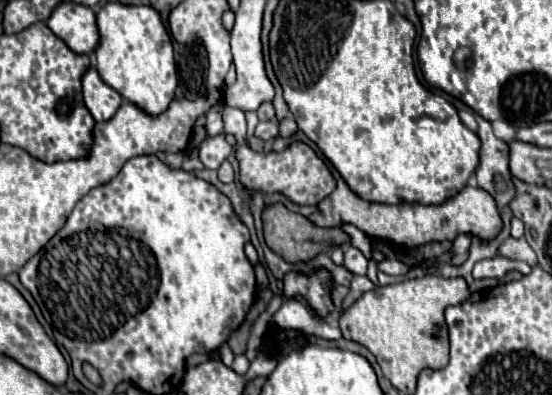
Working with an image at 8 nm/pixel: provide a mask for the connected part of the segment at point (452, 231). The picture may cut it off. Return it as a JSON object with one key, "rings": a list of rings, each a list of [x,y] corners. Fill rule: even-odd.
{"rings":[[[301,130],[293,138],[276,138],[273,141],[273,150],[277,152],[284,151],[294,140],[307,143],[317,153],[318,157],[324,161],[336,179],[335,191],[331,195],[327,195],[327,199],[323,199],[317,205],[317,213],[315,213],[317,219],[311,219],[315,225],[341,227],[343,223],[349,223],[349,225],[355,225],[357,229],[361,229],[369,237],[385,239],[385,241],[391,241],[395,245],[403,245],[403,247],[417,247],[417,245],[425,245],[425,243],[431,243],[431,241],[453,241],[459,233],[481,235],[481,239],[487,241],[487,239],[493,239],[499,233],[499,229],[501,229],[501,217],[499,217],[499,211],[497,211],[497,205],[495,205],[493,197],[487,195],[487,191],[483,191],[479,187],[469,187],[467,185],[457,195],[453,195],[451,199],[443,201],[441,205],[371,203],[371,201],[361,199],[357,193],[353,193],[349,189],[349,185],[343,181],[343,178],[320,152],[317,145]]]}

